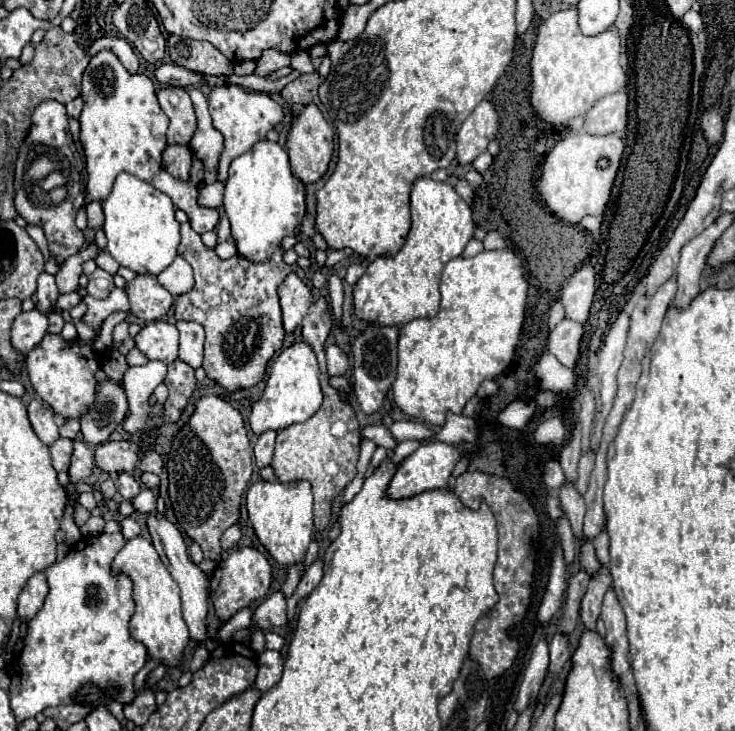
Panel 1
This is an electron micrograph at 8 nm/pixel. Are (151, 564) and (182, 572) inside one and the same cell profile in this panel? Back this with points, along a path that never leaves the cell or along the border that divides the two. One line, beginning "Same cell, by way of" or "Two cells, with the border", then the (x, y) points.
Two cells, with the border (149, 539), (154, 549), (158, 552), (160, 559), (168, 568), (170, 575), (179, 585), (183, 618), (186, 625), (188, 625), (192, 642)

